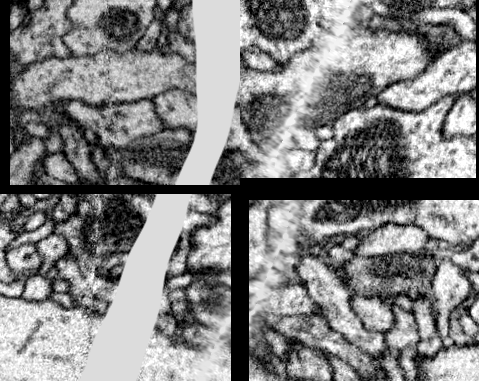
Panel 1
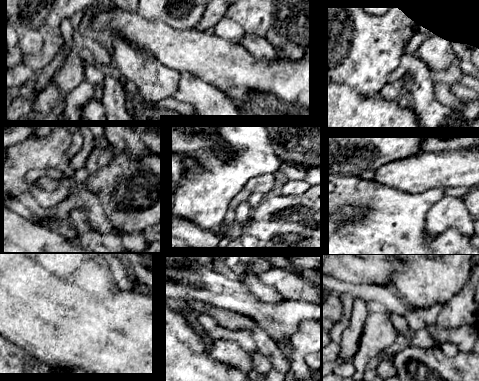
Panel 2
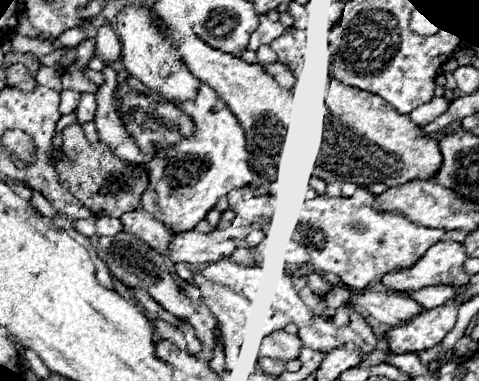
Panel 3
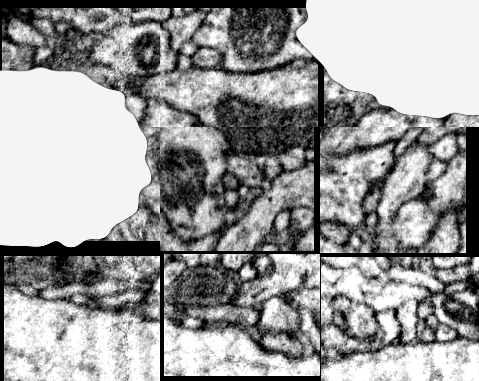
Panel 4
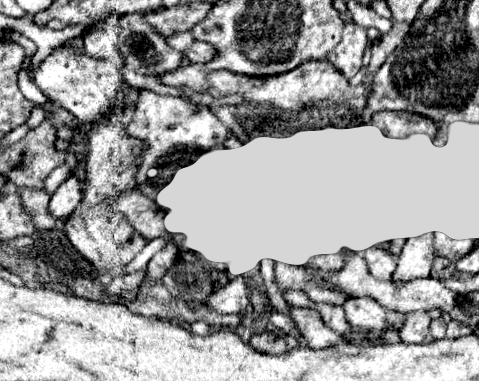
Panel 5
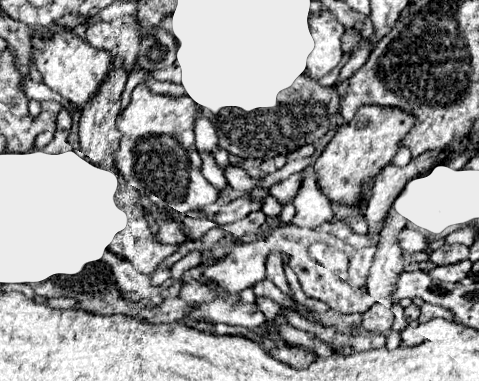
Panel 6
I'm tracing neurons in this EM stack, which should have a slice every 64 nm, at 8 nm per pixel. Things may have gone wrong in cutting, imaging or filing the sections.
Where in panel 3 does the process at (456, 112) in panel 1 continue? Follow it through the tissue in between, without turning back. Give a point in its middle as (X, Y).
(443, 264)

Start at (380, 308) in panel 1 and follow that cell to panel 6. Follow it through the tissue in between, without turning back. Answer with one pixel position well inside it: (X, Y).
(378, 318)

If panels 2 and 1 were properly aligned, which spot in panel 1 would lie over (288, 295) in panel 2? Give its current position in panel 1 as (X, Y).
(350, 285)

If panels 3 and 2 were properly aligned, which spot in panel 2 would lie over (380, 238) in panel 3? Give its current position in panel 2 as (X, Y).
(375, 219)

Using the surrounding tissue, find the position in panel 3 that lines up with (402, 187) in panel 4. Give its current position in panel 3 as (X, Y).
(413, 279)

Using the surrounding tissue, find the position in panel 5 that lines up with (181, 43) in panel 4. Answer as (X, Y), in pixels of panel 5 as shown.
(178, 37)

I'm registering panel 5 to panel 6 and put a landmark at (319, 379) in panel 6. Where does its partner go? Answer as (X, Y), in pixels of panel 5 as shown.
(290, 364)

